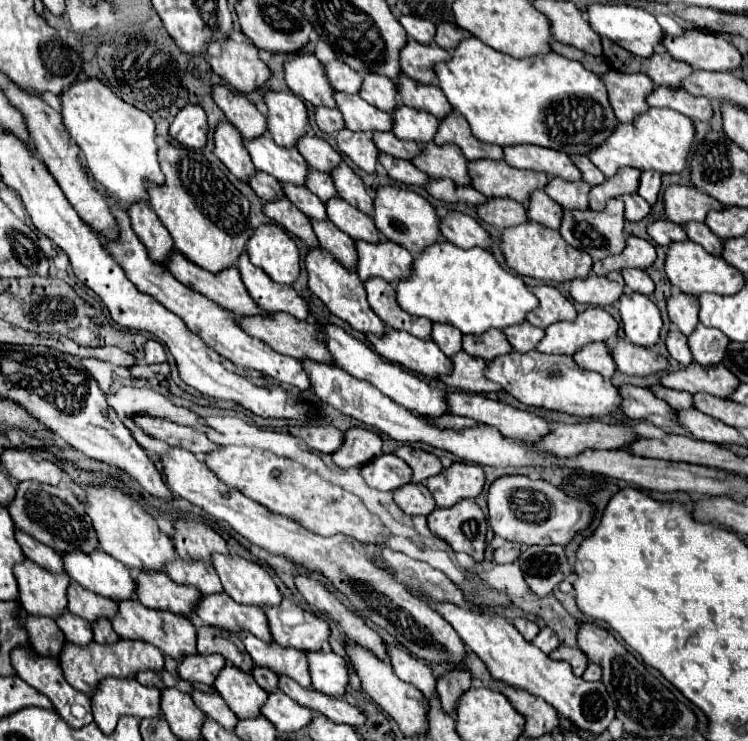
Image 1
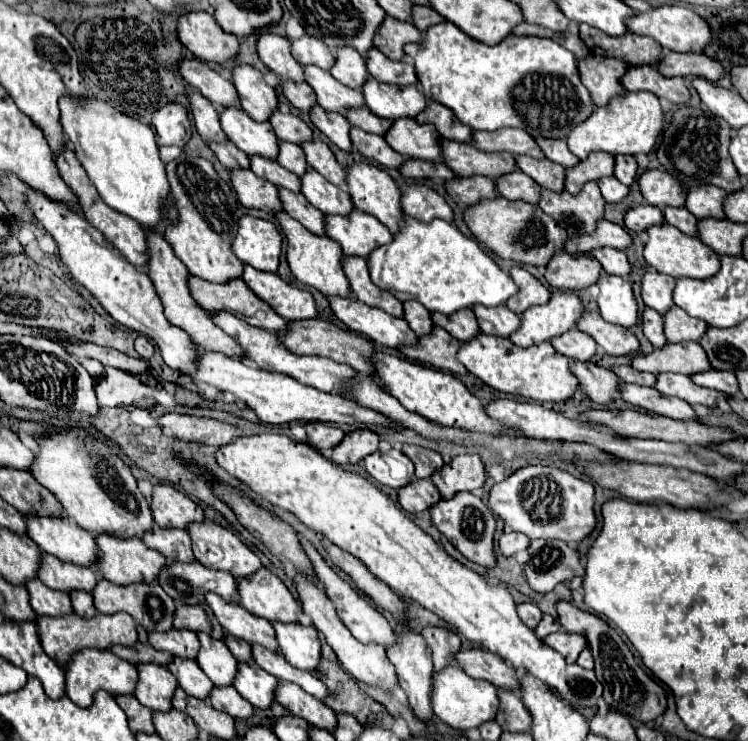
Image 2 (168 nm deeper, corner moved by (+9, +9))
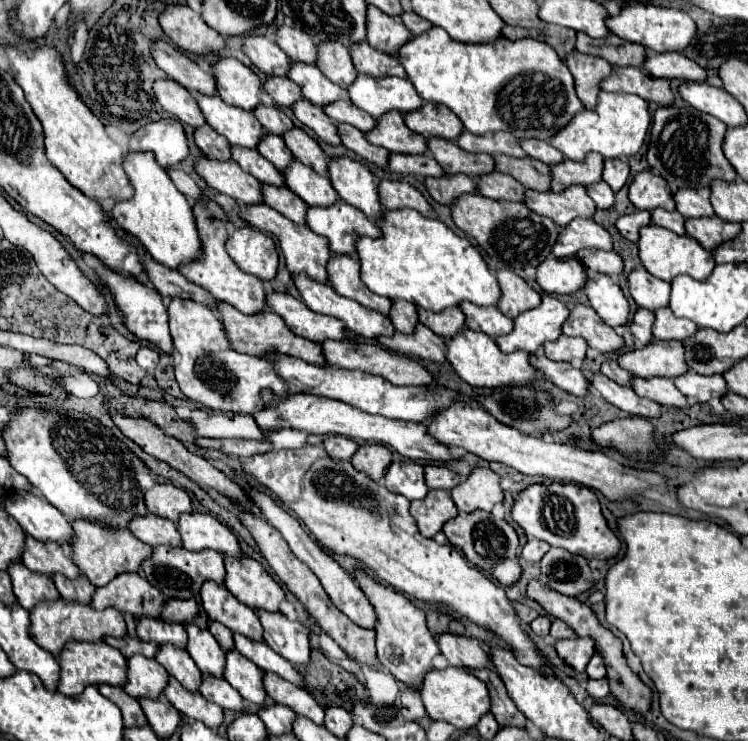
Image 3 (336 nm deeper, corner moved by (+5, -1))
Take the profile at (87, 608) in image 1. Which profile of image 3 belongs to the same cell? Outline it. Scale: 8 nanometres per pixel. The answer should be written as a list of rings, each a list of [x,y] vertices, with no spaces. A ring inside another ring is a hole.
[[[26,536],[22,564],[28,570],[46,576],[64,574],[68,580],[80,578],[80,568],[70,556],[64,554],[62,548],[58,548],[58,544],[38,544],[38,540],[30,540],[30,536]]]

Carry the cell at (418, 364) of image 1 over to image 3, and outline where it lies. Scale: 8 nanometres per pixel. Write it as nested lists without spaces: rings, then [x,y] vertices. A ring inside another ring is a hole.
[[[296,276],[294,284],[300,290],[304,302],[314,312],[342,320],[348,326],[348,330],[352,330],[364,338],[376,340],[380,336],[396,334],[396,328],[388,316],[382,316],[374,310],[360,306],[354,300],[348,300],[348,298],[336,294],[336,290],[328,284],[318,284],[318,282],[310,280],[308,276]]]

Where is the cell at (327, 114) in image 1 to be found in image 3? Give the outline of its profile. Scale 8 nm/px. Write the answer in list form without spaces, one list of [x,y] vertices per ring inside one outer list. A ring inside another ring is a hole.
[[[268,78],[264,84],[264,90],[280,104],[280,106],[292,106],[302,98],[302,90],[298,84],[294,84],[290,78]]]

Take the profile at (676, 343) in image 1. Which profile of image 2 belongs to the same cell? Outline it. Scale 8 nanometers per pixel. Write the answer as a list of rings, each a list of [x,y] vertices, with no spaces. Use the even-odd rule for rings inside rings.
[[[644,308],[640,318],[642,318],[644,336],[652,342],[654,348],[662,348],[666,344],[666,336],[664,336],[664,330],[662,330],[662,316],[656,310]]]

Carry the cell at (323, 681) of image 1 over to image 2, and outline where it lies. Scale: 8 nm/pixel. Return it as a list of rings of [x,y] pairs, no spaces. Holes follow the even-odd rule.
[[[272,622],[274,630],[276,630],[276,638],[278,638],[278,646],[280,646],[280,654],[296,668],[300,670],[316,670],[316,666],[320,664],[320,640],[318,640],[318,632],[314,626],[302,626],[298,622]]]

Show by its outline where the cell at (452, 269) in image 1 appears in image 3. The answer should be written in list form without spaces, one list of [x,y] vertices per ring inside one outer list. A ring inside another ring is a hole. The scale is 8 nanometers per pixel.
[[[400,210],[384,212],[378,226],[382,228],[382,238],[360,238],[356,242],[362,282],[374,294],[390,300],[406,300],[432,312],[442,312],[462,302],[472,302],[476,306],[498,304],[502,290],[482,254],[440,220],[414,210]]]

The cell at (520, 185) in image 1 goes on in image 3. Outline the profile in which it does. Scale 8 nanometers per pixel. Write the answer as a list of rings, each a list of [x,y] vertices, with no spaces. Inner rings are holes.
[[[442,138],[428,140],[430,154],[438,160],[446,174],[466,174],[480,178],[484,174],[494,172],[494,158],[490,154],[470,154],[458,148],[456,142],[448,142]]]

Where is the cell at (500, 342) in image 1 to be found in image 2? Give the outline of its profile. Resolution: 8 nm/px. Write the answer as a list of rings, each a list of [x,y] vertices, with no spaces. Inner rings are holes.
[[[458,310],[458,314],[450,314],[450,318],[446,318],[446,314],[430,314],[430,318],[434,326],[444,328],[448,334],[452,334],[460,342],[468,342],[480,332],[472,310]]]

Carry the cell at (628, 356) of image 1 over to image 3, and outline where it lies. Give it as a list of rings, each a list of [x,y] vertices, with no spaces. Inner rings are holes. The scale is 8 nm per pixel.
[[[578,304],[570,310],[570,318],[562,326],[562,332],[566,336],[584,338],[590,348],[602,354],[612,354],[624,348],[622,336],[616,334],[610,326],[606,326],[604,320],[590,306],[584,304]]]

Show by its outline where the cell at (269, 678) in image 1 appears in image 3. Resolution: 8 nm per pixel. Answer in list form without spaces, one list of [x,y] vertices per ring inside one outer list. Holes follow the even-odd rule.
[[[210,622],[210,628],[208,630],[216,638],[216,642],[222,646],[222,650],[226,650],[226,652],[228,650],[234,650],[234,634],[226,626],[222,626],[218,622]]]

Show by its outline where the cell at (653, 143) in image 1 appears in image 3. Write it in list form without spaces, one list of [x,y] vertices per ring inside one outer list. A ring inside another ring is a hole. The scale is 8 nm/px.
[[[600,92],[598,106],[594,110],[582,110],[580,116],[574,118],[574,124],[568,124],[550,144],[574,162],[584,160],[588,152],[598,152],[604,158],[630,158],[640,152],[650,126],[652,114],[646,100],[634,94]]]

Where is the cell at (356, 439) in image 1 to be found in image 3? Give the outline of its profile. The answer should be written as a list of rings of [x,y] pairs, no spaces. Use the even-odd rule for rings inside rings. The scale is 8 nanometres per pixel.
[[[364,444],[354,452],[350,462],[356,470],[368,474],[372,480],[378,480],[382,478],[384,468],[392,462],[392,452],[382,444]]]

